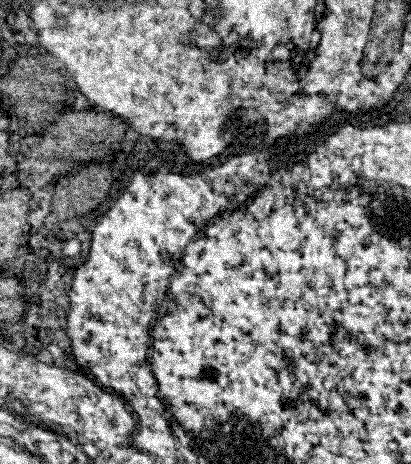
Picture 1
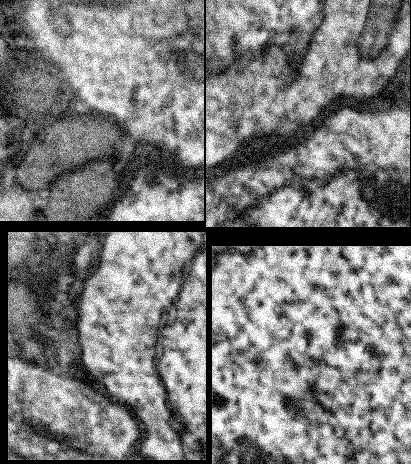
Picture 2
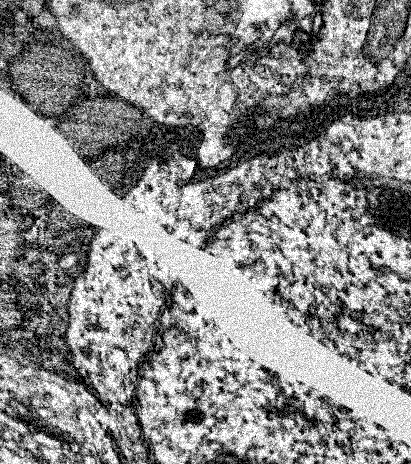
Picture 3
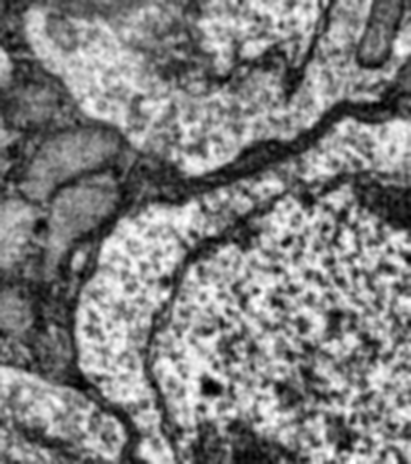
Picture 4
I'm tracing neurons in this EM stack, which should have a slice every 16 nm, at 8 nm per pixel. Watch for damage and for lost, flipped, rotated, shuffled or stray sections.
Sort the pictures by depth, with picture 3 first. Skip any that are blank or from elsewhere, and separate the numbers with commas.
3, 1, 2, 4

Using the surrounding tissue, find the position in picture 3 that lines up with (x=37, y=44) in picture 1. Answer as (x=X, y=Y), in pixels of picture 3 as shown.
(x=52, y=31)

